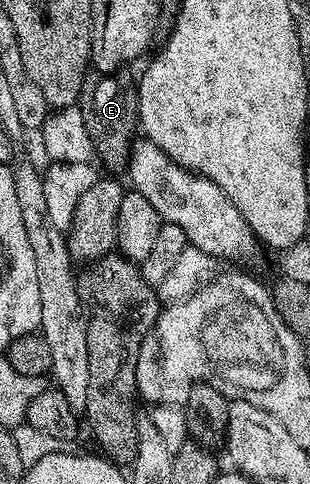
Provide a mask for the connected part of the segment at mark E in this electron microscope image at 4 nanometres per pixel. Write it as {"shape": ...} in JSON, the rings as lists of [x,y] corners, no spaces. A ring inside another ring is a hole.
{"shape":[[[120,70],[115,74],[101,75],[100,81],[93,86],[92,93],[90,88],[90,91],[81,95],[78,101],[82,122],[86,122],[86,130],[90,130],[95,159],[100,159],[112,174],[120,174],[127,169],[128,153],[132,151],[134,137],[137,135],[135,132],[138,132],[140,122],[138,84],[126,73],[127,71]]]}

